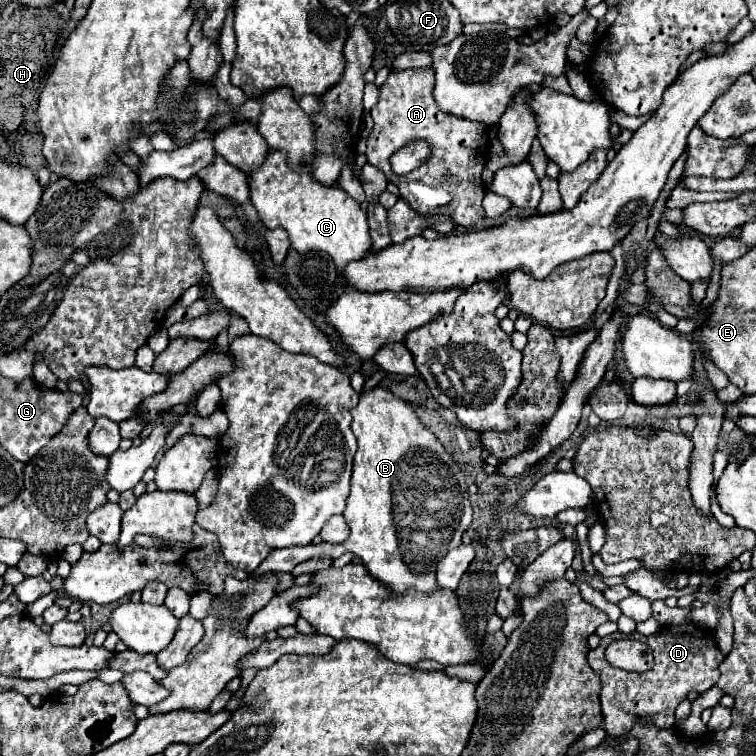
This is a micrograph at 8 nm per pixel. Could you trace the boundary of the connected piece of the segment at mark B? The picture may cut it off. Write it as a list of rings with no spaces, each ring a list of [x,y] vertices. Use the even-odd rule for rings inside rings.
[[[386,388],[362,392],[358,406],[350,414],[358,450],[354,456],[352,490],[344,510],[344,518],[350,524],[348,540],[340,546],[322,542],[318,546],[274,550],[254,574],[262,574],[264,570],[292,572],[296,564],[308,558],[338,558],[348,550],[390,590],[404,592],[414,588],[432,592],[438,586],[436,564],[450,548],[462,544],[462,534],[472,522],[464,474],[452,454],[420,422],[414,406]]]

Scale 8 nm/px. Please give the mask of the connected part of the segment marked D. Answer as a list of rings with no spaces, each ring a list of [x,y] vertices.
[[[684,622],[668,628],[660,628],[652,636],[636,634],[636,640],[646,642],[654,652],[654,666],[648,672],[627,672],[620,668],[614,668],[606,660],[606,648],[612,640],[622,638],[624,634],[614,632],[612,636],[602,638],[602,644],[596,650],[590,650],[588,662],[592,670],[602,680],[600,690],[600,704],[602,704],[602,716],[604,716],[604,728],[610,736],[622,736],[632,730],[636,720],[644,720],[648,724],[654,724],[658,728],[672,728],[674,726],[674,710],[676,706],[686,700],[690,690],[698,690],[700,694],[710,690],[720,672],[718,666],[724,660],[724,654],[718,650],[712,632],[704,630],[702,626],[696,626],[694,622]]]

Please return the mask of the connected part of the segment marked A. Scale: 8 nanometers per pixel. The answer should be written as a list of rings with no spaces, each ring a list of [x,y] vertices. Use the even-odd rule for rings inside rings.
[[[432,68],[392,70],[388,80],[380,86],[378,104],[372,108],[374,128],[368,136],[366,156],[372,166],[384,170],[386,178],[398,186],[402,198],[406,198],[416,212],[450,216],[458,226],[470,228],[484,218],[482,198],[486,194],[486,186],[482,182],[482,168],[488,158],[488,126],[440,110],[432,90]],[[418,140],[424,140],[430,146],[428,160],[406,176],[394,174],[390,156],[402,150],[406,142]]]

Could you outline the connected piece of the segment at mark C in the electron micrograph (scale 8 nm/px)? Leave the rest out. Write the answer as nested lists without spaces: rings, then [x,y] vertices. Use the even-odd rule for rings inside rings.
[[[270,150],[262,166],[248,174],[248,180],[250,200],[258,210],[260,220],[270,228],[284,228],[290,234],[294,250],[302,254],[310,250],[326,252],[334,258],[338,270],[342,270],[350,260],[364,258],[370,250],[372,240],[368,234],[366,212],[342,188],[320,184],[308,166],[294,170],[288,166],[286,154]]]

